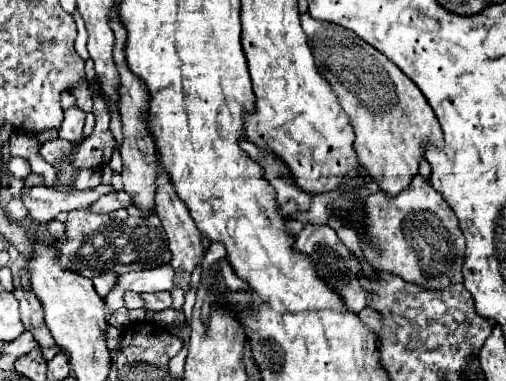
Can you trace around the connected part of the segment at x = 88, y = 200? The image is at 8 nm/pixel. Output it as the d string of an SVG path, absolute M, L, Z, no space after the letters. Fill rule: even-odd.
M32 187L26 193L20 193L20 199L24 207L28 209L28 215L38 223L52 221L60 211L72 211L86 205L92 205L100 199L98 187L86 189L86 191L56 191L50 187Z

